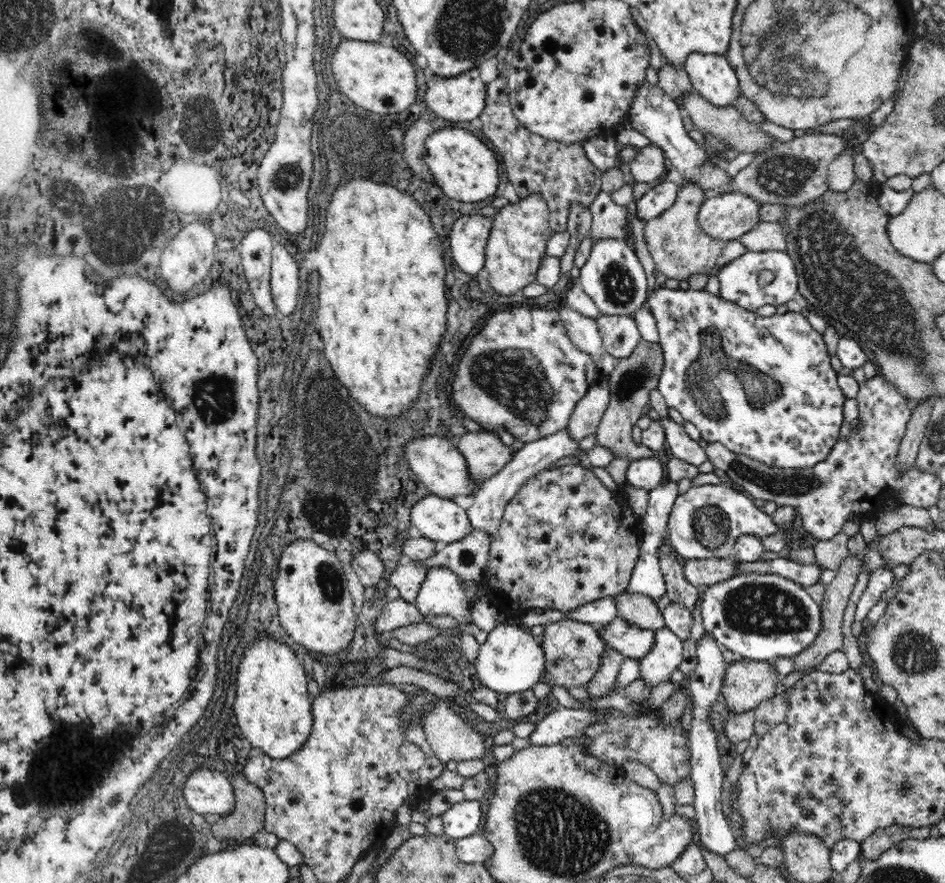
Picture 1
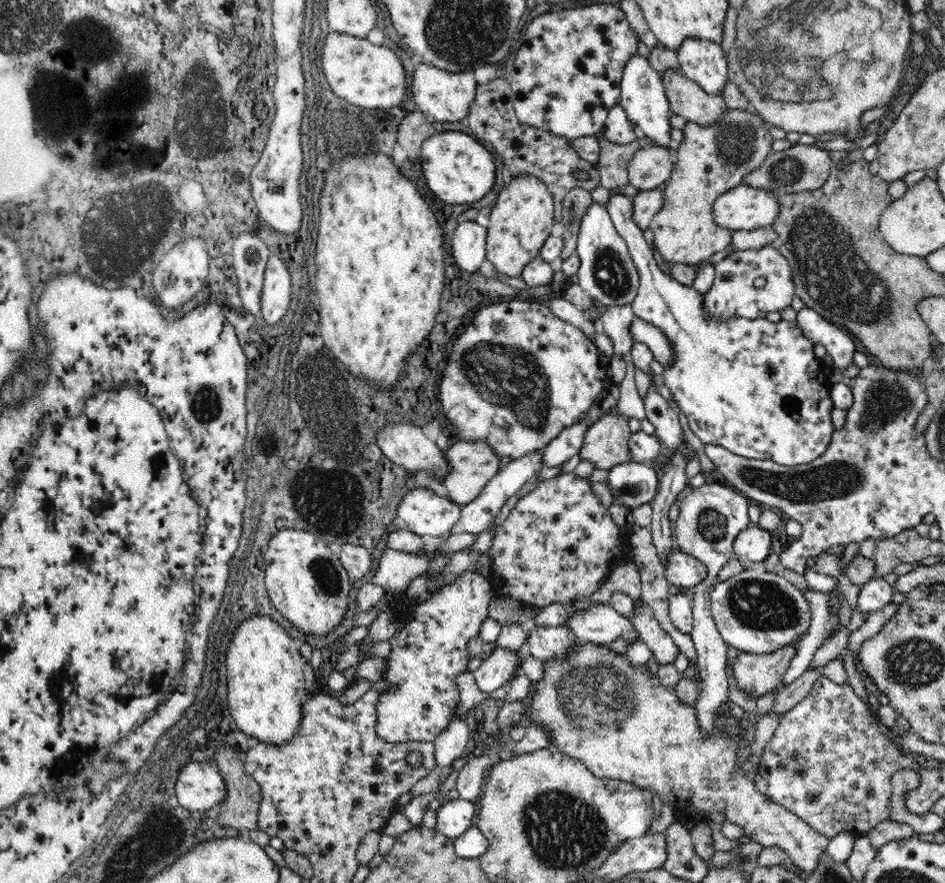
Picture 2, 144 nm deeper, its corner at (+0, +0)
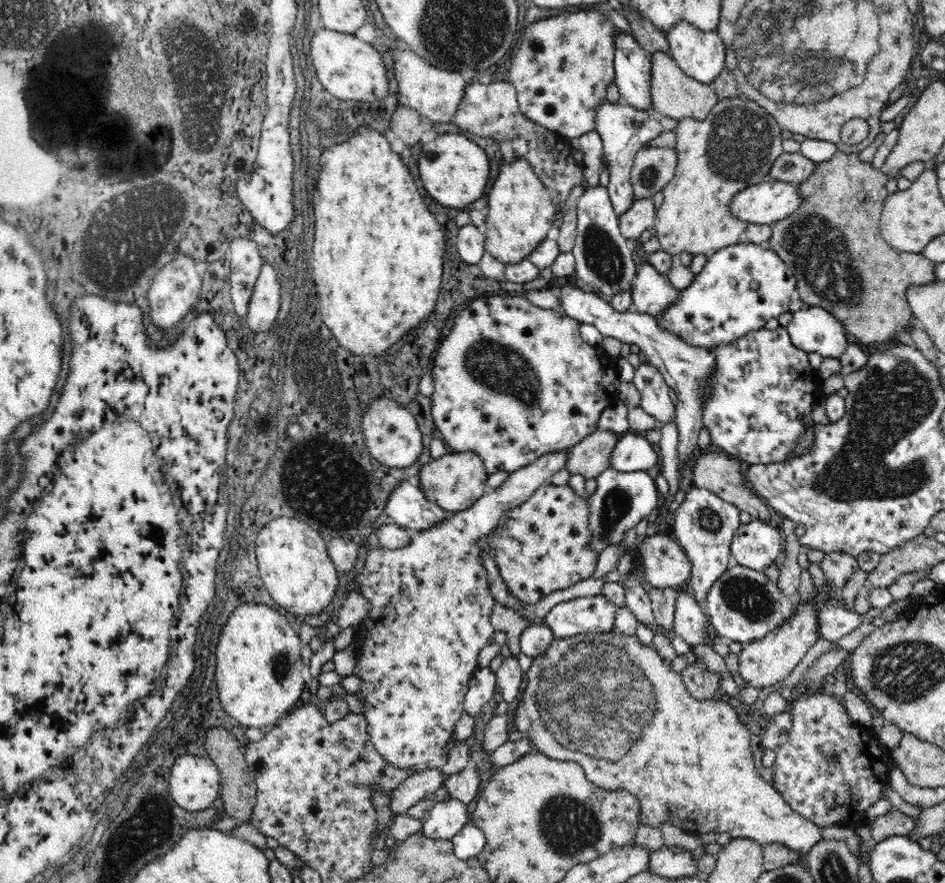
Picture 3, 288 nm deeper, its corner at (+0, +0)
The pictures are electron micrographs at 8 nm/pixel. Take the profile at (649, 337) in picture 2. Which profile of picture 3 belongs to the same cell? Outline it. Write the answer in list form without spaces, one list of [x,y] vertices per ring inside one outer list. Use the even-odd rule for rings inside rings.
[[[566,284],[560,288],[560,308],[574,320],[582,322],[582,324],[592,324],[596,326],[602,336],[612,336],[618,338],[622,344],[636,344],[642,348],[642,352],[646,354],[648,362],[664,376],[666,384],[670,390],[674,390],[674,396],[678,400],[676,404],[676,426],[680,432],[680,444],[678,444],[678,458],[680,458],[680,470],[684,472],[684,468],[688,466],[688,462],[694,458],[694,450],[698,444],[698,434],[704,428],[704,402],[710,400],[714,386],[710,376],[716,370],[716,356],[706,352],[704,348],[694,348],[690,344],[686,344],[684,340],[676,338],[674,334],[670,334],[668,330],[664,330],[662,326],[658,326],[656,318],[644,312],[636,312],[636,310],[628,310],[628,312],[616,312],[610,306],[610,300],[600,296],[598,292],[590,290],[590,288],[578,288],[572,284]]]

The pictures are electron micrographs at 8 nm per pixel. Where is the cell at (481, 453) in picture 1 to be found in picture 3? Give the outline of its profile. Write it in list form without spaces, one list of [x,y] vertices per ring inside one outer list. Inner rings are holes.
[[[466,452],[466,454],[444,454],[442,458],[422,466],[420,470],[420,490],[428,496],[430,502],[436,502],[440,508],[444,508],[450,514],[458,514],[464,512],[468,508],[472,508],[486,492],[486,480],[488,480],[488,472],[484,468],[484,462],[480,460],[478,454],[474,452]]]

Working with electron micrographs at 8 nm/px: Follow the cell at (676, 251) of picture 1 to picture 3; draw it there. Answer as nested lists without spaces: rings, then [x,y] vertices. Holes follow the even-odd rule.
[[[742,96],[718,100],[718,104],[712,108],[706,120],[694,120],[684,118],[676,126],[676,154],[678,154],[678,166],[676,176],[672,182],[664,188],[664,202],[656,212],[654,222],[654,236],[658,236],[658,242],[662,244],[662,250],[670,256],[680,254],[706,254],[712,256],[718,250],[724,250],[726,246],[736,246],[742,242],[742,234],[746,230],[746,222],[738,220],[730,212],[730,202],[740,194],[742,190],[750,186],[758,186],[766,182],[766,176],[770,174],[772,164],[782,154],[782,128],[774,120],[774,116],[760,108],[756,102],[746,100]]]

